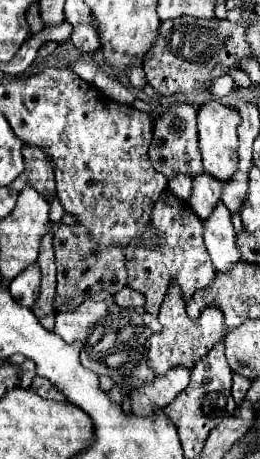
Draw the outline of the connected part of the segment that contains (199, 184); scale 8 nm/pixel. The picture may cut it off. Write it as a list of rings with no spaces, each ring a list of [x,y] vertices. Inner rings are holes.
[[[203,173],[203,175],[199,175],[199,179],[193,179],[193,193],[187,203],[205,221],[205,219],[209,219],[213,209],[219,205],[221,191],[223,191],[223,183],[219,183],[217,179],[211,179],[211,175]]]

